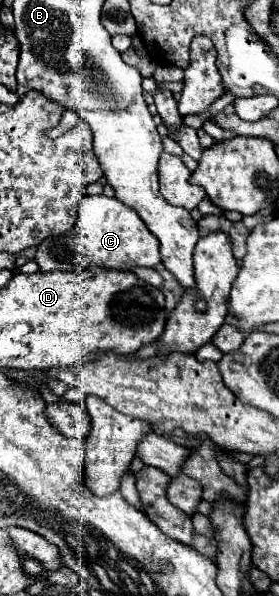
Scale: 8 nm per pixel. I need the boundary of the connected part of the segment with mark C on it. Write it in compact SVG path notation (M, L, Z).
M85 195L75 227L63 235L43 239L43 243L37 245L35 261L41 271L81 271L89 265L133 271L135 267L155 267L161 255L157 237L151 235L133 209L125 207L115 197Z

